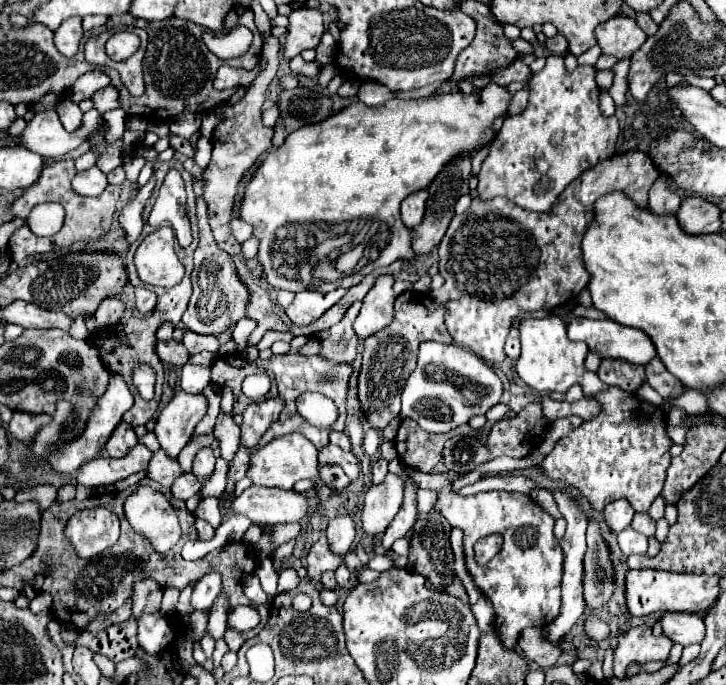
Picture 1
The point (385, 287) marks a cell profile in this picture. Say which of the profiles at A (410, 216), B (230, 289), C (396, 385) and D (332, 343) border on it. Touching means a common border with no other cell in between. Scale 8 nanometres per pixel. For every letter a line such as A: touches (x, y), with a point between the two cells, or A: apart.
A: apart
B: apart
C: touches (387, 326)
D: touches (357, 314)

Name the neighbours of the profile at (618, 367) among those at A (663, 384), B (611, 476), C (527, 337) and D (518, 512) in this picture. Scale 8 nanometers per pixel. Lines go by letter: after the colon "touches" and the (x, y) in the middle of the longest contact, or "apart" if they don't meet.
A: touches (645, 373)
B: touches (622, 389)
C: touches (600, 379)
D: apart

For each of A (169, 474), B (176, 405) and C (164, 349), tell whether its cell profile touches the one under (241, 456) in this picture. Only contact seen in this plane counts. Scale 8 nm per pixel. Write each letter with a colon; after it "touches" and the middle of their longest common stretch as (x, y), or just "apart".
A: apart
B: apart
C: apart

